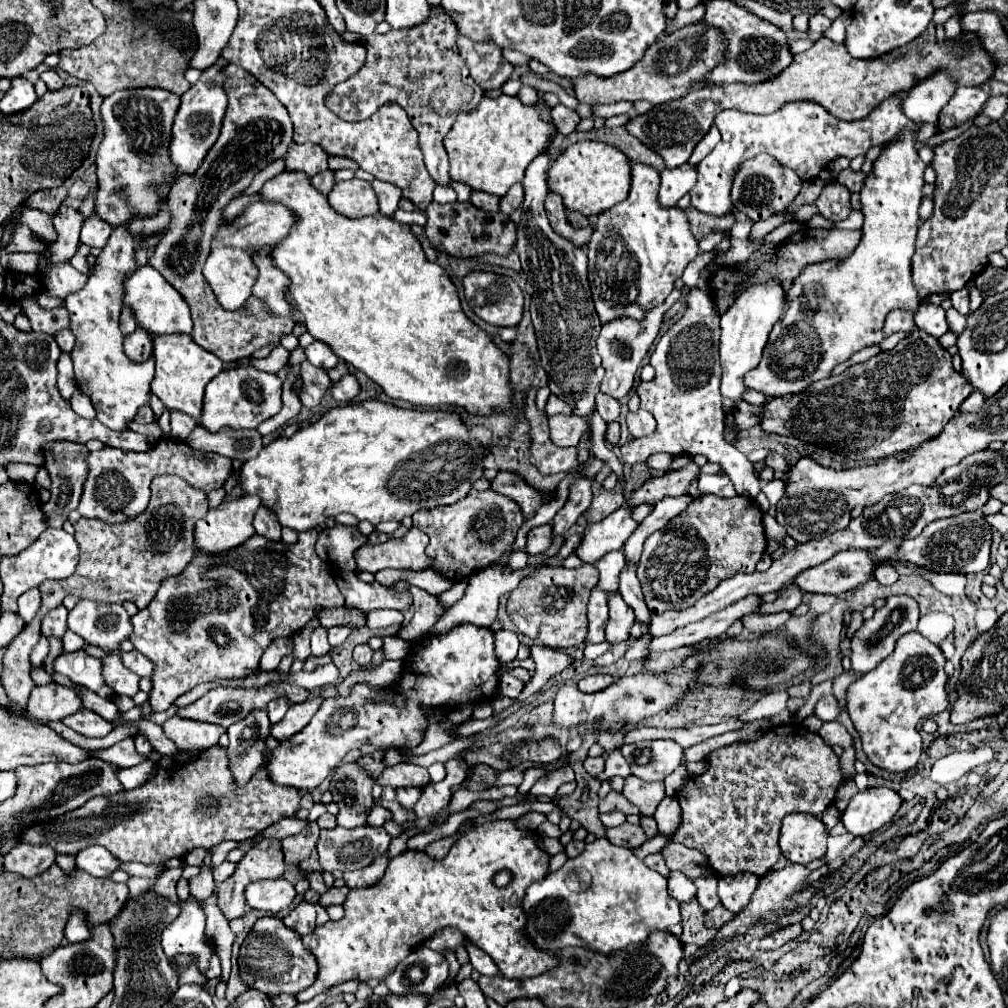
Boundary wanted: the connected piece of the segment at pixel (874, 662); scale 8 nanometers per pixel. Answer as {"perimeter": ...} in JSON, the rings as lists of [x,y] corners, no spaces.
{"perimeter":[[[904,594],[888,596],[886,604],[882,608],[878,608],[870,620],[864,620],[862,626],[854,632],[854,636],[852,636],[852,654],[850,654],[852,668],[860,674],[870,672],[872,668],[876,668],[888,654],[894,652],[896,640],[902,634],[916,630],[918,618],[920,618],[918,602],[912,596],[904,596]]]}

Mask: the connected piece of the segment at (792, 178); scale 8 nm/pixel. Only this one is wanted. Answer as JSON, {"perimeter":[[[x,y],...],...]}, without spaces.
{"perimeter":[[[758,154],[740,166],[732,186],[732,202],[736,210],[744,212],[750,220],[758,222],[784,212],[794,202],[800,188],[802,188],[802,180],[796,176],[796,172],[778,164],[778,160],[774,160],[772,156]]]}

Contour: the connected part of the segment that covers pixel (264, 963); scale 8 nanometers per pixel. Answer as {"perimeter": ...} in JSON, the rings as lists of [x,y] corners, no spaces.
{"perimeter":[[[266,916],[260,918],[252,930],[248,932],[244,944],[240,946],[240,956],[238,956],[238,966],[240,966],[240,976],[242,980],[266,996],[274,994],[298,994],[300,990],[308,988],[318,972],[318,964],[314,954],[308,952],[308,948],[302,944],[300,936],[292,932],[290,928],[284,926],[280,918]]]}

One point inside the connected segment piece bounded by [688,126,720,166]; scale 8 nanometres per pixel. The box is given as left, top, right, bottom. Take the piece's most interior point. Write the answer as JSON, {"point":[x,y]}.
{"point":[709,141]}

